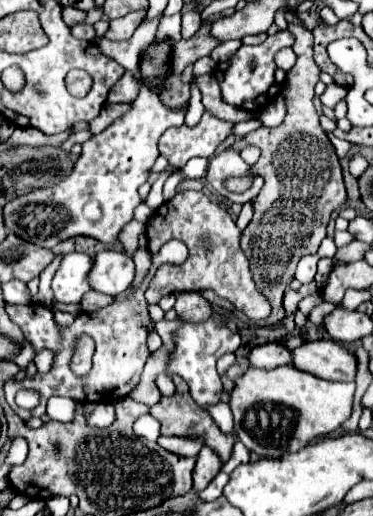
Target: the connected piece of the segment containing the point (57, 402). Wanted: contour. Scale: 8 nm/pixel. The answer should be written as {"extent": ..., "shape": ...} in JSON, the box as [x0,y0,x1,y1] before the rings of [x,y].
{"extent":[47,398,75,422],"shape":[[[51,398],[47,402],[47,416],[51,420],[59,420],[59,422],[71,422],[75,414],[75,406],[73,400],[63,400],[63,398]]]}

